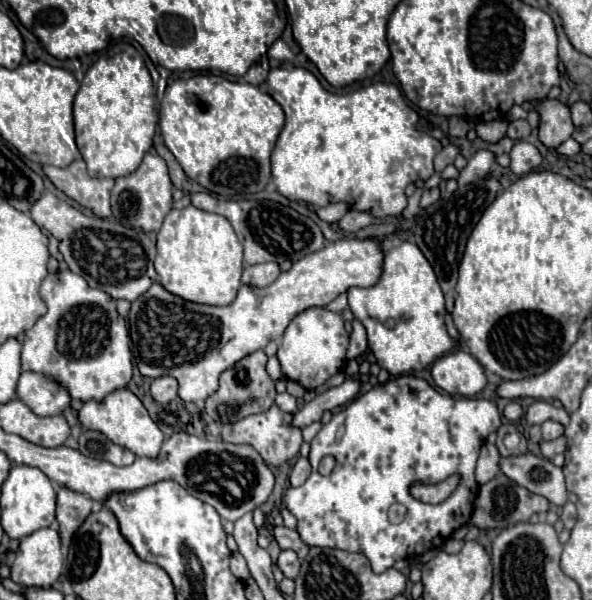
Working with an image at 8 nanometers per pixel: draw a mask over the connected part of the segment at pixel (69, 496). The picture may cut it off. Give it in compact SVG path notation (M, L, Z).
M62 488L58 492L58 508L56 508L56 520L60 524L60 538L64 546L70 544L70 536L74 536L78 524L86 520L86 516L92 512L92 500L80 492Z

